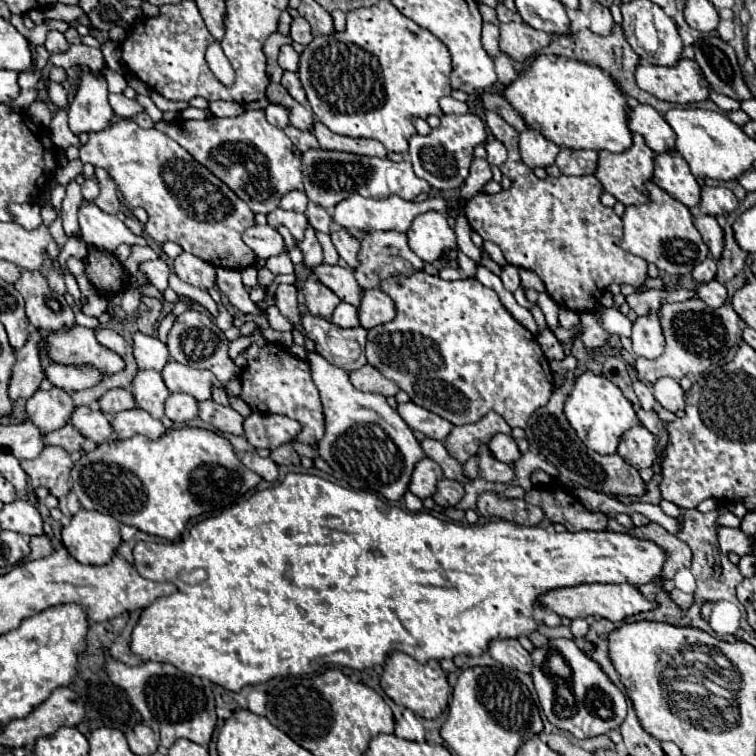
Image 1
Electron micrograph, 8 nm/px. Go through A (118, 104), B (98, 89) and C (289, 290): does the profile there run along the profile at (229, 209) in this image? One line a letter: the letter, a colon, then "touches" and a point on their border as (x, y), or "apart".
A: touches (125, 117)
B: touches (102, 129)
C: apart

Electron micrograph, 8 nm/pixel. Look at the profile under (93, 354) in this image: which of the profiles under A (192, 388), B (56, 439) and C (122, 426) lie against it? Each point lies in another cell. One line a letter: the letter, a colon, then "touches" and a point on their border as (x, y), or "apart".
A: apart
B: apart
C: apart

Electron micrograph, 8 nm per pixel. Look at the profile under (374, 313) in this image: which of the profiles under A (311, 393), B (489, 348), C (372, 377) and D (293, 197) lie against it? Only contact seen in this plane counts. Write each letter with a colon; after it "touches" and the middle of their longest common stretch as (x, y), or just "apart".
A: apart
B: touches (394, 309)
C: apart
D: apart

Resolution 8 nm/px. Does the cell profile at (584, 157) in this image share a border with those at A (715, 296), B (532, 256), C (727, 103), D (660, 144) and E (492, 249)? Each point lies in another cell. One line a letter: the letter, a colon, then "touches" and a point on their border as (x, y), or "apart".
A: apart
B: touches (577, 175)
C: apart
D: apart
E: apart

